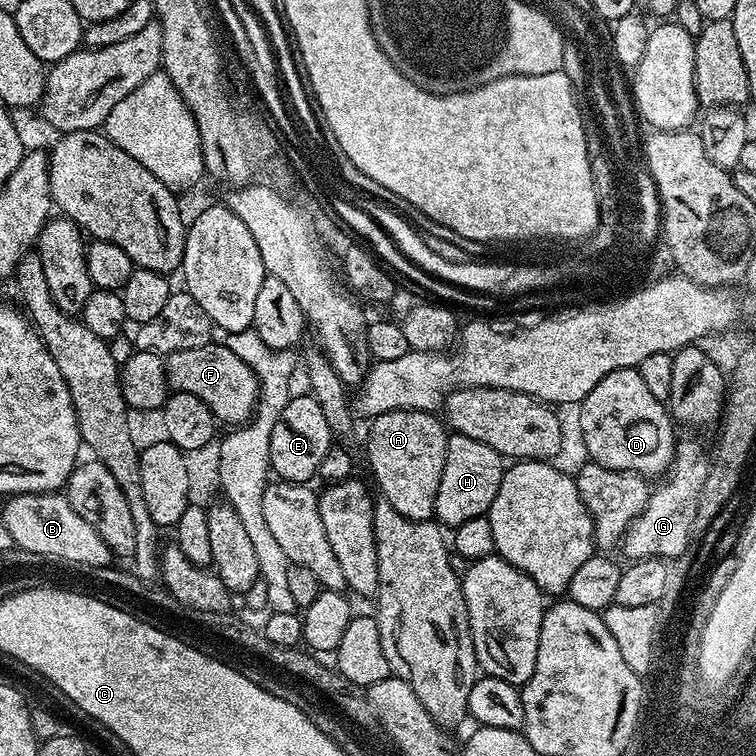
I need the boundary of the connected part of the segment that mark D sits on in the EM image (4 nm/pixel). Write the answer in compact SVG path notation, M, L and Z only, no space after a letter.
M639 367L614 370L586 394L586 398L578 405L580 411L580 436L584 439L584 448L588 451L587 459L598 466L606 466L610 470L637 472L645 478L660 478L672 467L672 459L676 457L676 441L674 421L666 407L665 401L654 398L650 394L646 382L642 382Z

